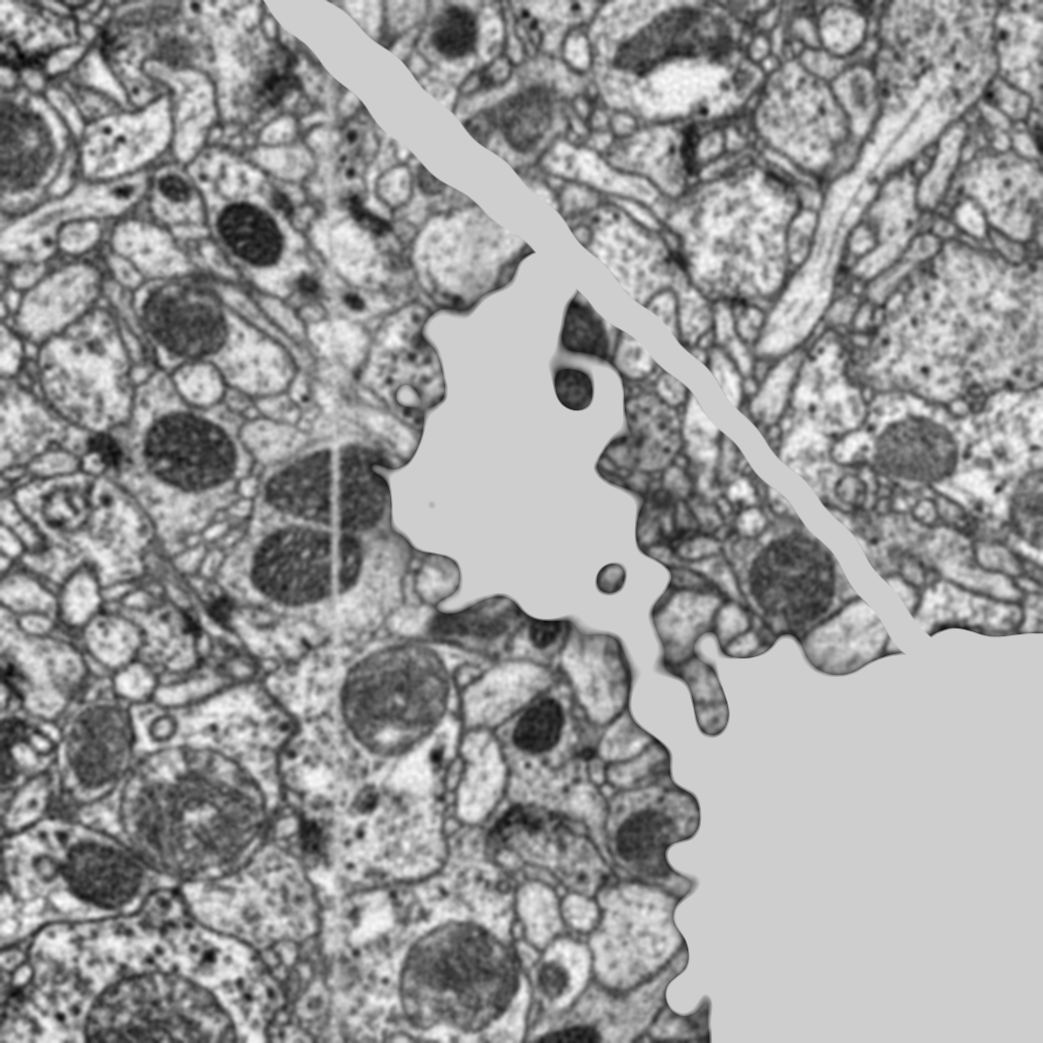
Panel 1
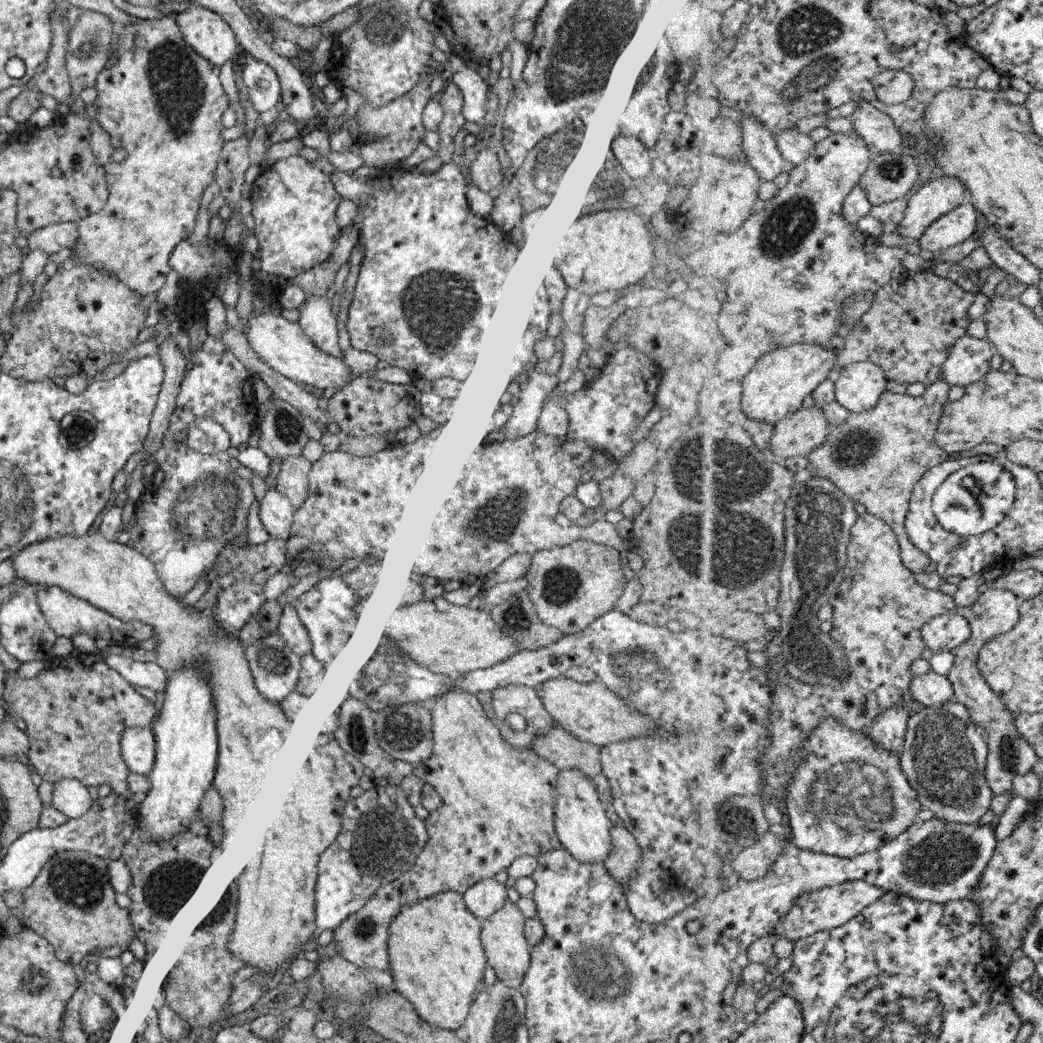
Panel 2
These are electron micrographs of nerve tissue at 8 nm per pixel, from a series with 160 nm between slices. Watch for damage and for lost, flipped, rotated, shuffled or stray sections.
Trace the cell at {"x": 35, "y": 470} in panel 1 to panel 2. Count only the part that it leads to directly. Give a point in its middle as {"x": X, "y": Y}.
{"x": 1038, "y": 456}

